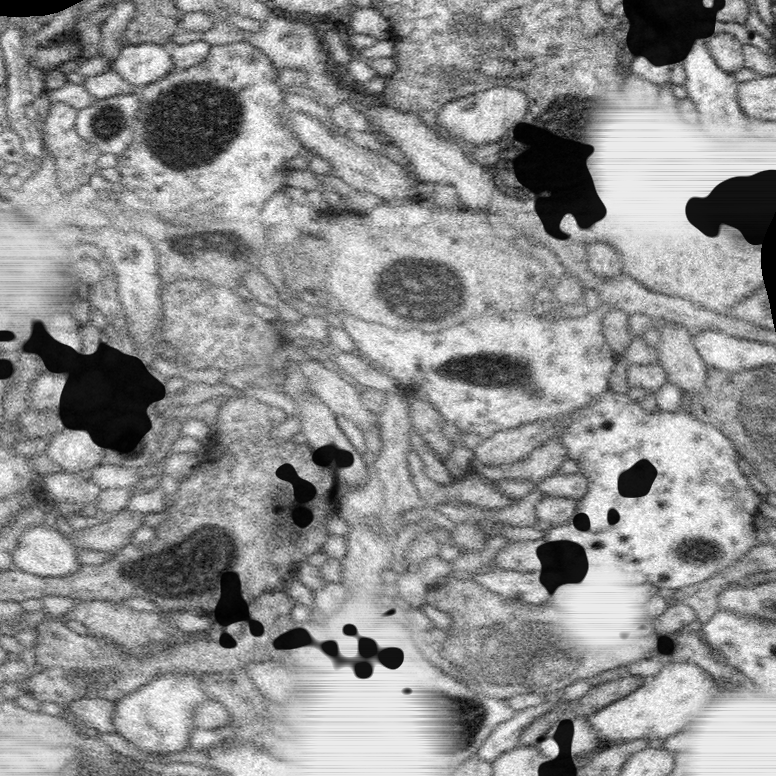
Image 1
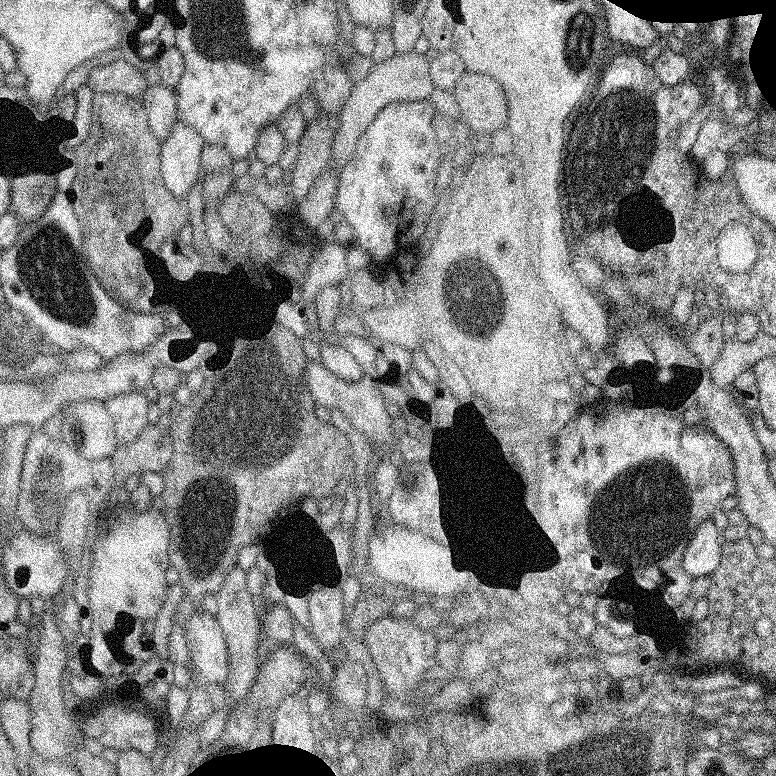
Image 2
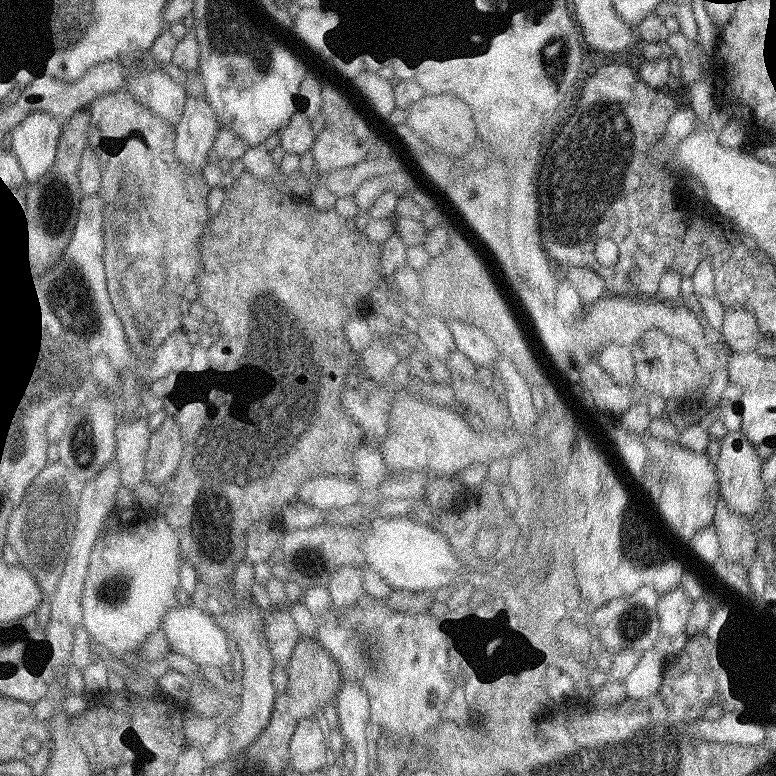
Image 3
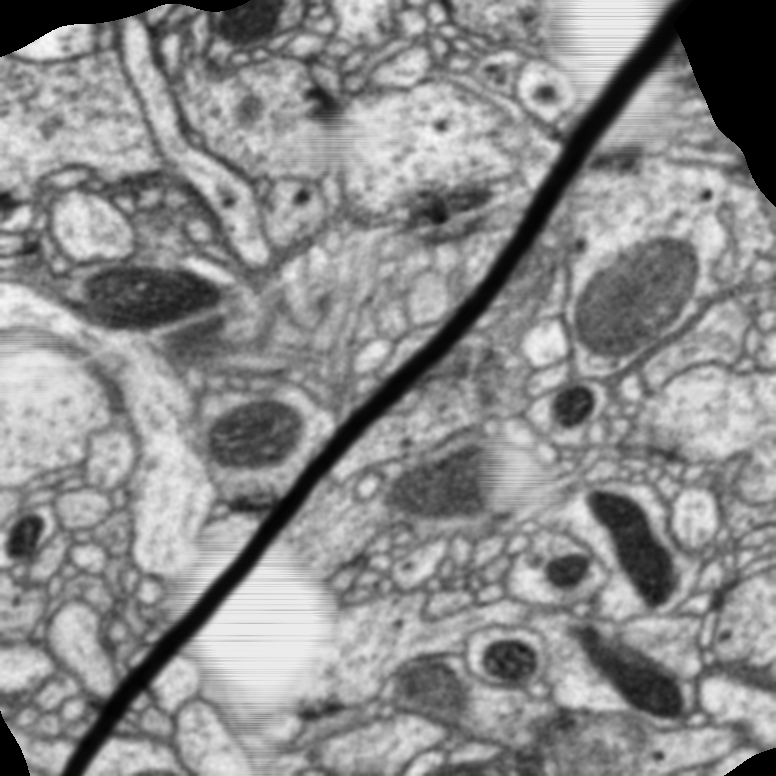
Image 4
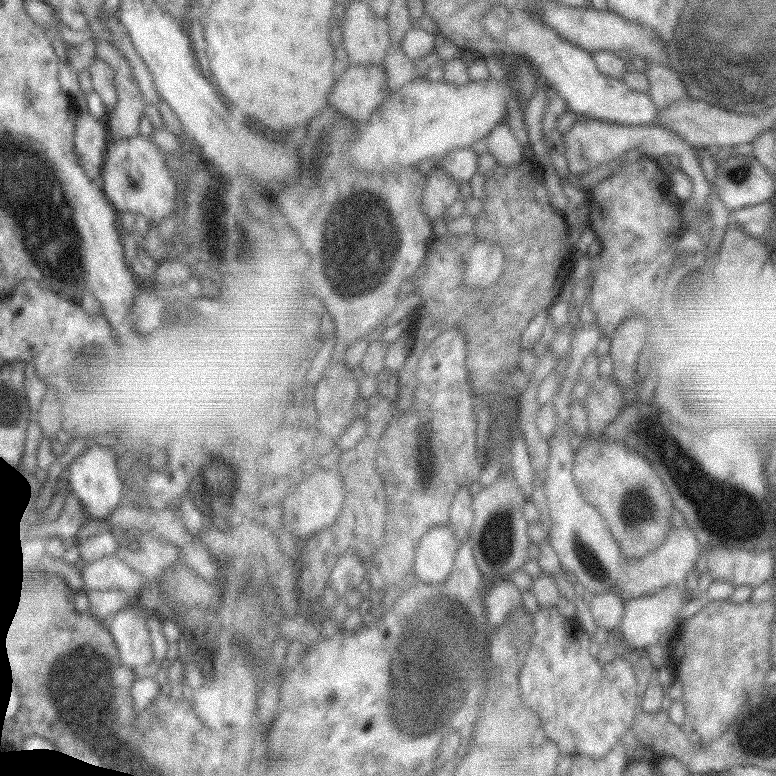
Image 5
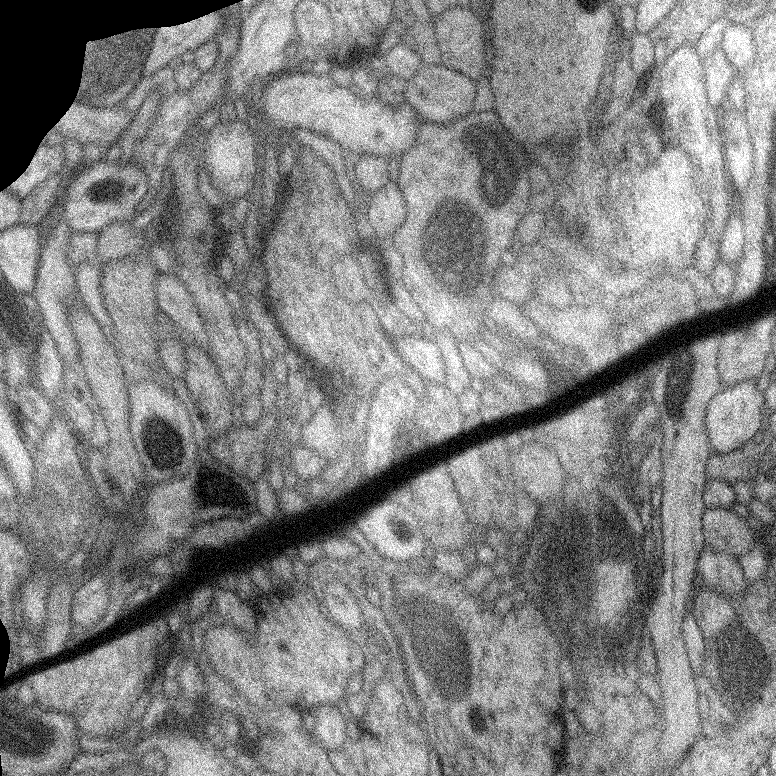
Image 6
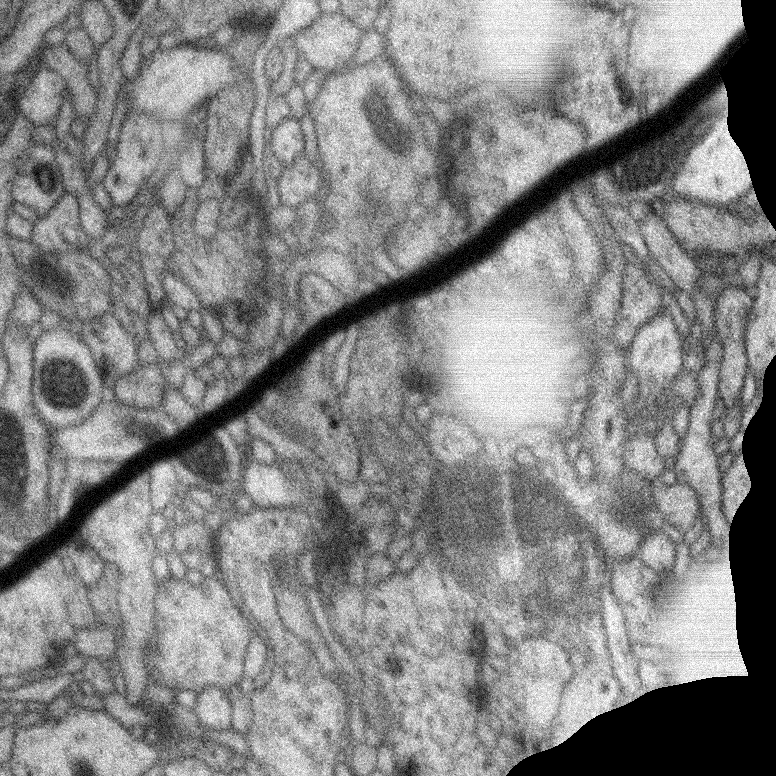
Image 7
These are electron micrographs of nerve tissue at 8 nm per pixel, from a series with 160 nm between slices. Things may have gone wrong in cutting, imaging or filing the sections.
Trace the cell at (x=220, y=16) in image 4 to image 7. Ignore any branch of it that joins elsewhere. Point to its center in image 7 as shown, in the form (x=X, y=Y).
(x=733, y=306)

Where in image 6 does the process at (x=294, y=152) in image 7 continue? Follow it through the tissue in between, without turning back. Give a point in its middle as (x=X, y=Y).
(x=371, y=172)

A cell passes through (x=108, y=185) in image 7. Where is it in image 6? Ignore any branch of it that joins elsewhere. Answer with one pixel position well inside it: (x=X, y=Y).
(x=230, y=148)

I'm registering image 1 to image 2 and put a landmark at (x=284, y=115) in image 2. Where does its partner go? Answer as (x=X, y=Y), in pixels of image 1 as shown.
(x=589, y=486)

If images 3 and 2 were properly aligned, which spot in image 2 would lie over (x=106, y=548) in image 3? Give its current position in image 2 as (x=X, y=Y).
(x=105, y=534)

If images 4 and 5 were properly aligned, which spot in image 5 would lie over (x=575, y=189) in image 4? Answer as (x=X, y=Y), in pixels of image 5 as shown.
(x=298, y=678)

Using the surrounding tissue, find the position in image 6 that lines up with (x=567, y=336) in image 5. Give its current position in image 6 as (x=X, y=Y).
(x=267, y=381)

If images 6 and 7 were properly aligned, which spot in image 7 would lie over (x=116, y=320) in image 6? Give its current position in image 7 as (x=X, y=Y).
(x=42, y=281)

